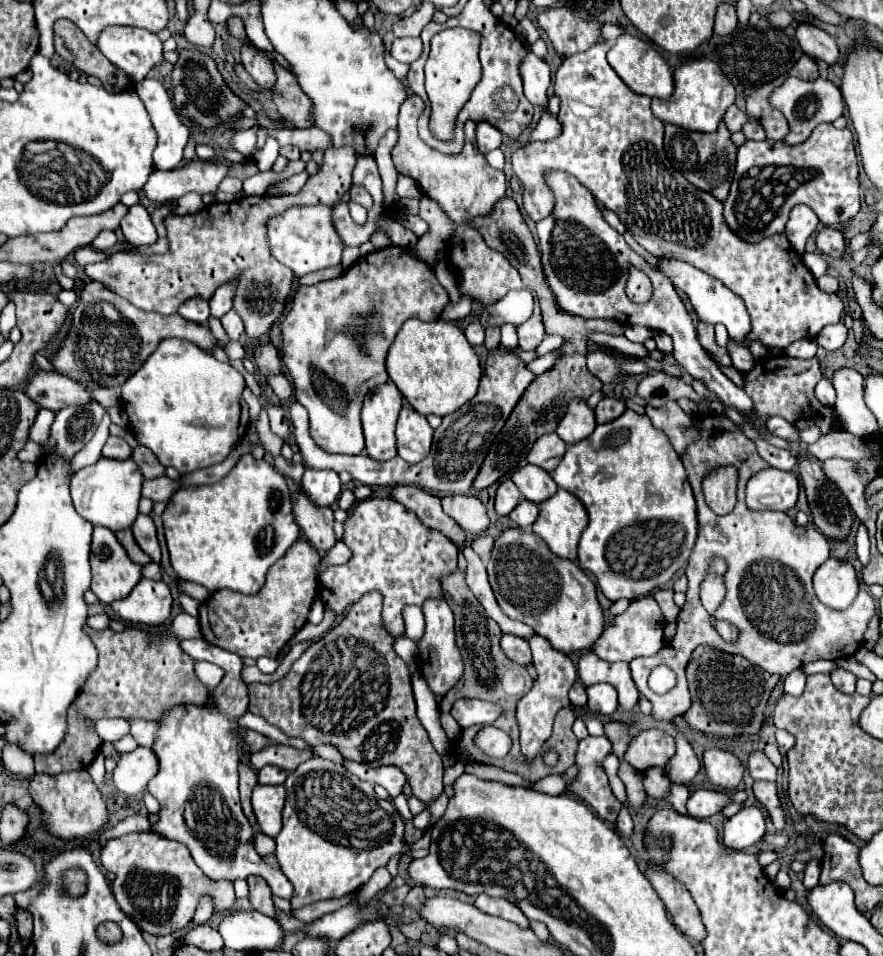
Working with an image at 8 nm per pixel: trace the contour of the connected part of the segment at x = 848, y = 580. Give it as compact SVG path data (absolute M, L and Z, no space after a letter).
M831 557L815 571L813 587L819 601L823 601L831 609L841 611L847 609L857 597L859 581L851 563Z

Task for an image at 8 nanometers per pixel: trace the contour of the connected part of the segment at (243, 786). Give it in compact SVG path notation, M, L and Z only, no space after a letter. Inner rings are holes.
M241 763L241 765L239 765L239 793L241 793L241 807L243 807L243 813L247 815L251 827L255 829L255 833L259 833L257 819L255 819L253 809L251 809L251 803L249 803L249 799L251 799L251 791L253 791L255 785L257 785L257 773L255 773L255 769L251 769L249 765Z

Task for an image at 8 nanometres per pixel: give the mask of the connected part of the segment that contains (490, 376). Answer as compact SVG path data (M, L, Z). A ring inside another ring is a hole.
M503 347L487 353L483 373L485 373L485 377L481 379L481 387L479 387L479 393L475 395L475 399L469 401L467 405L463 405L463 409L457 409L455 413L443 417L443 423L435 429L431 453L427 455L425 461L421 461L417 465L409 465L401 457L393 457L389 461L375 461L375 459L367 457L365 453L355 455L355 457L329 455L327 451L319 449L309 435L307 409L303 409L303 405L299 405L297 401L291 401L289 417L291 417L293 435L295 435L299 453L303 455L303 461L307 467L333 469L337 473L349 471L353 475L353 479L363 485L415 485L421 489L441 491L441 493L469 493L475 473L479 471L479 465L483 463L493 439L503 429L507 417L511 415L517 401L523 397L525 389L537 377L533 371L527 369L527 363L515 355L515 351L503 349ZM495 373L507 373L507 379L495 377Z

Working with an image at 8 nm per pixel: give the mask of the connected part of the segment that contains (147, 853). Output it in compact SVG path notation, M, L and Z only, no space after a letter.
M155 831L127 833L123 837L109 839L101 849L101 865L117 875L111 891L121 911L141 931L155 937L181 931L193 919L201 893L209 893L219 911L227 911L235 901L231 881L211 881L195 865L187 845L165 839Z

